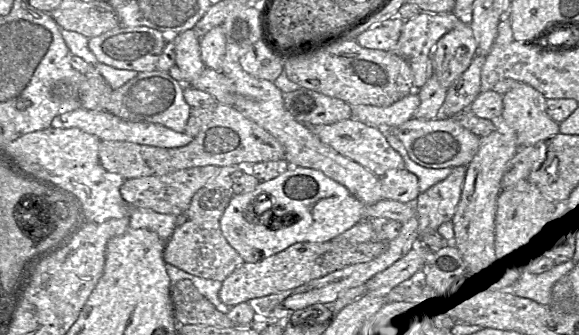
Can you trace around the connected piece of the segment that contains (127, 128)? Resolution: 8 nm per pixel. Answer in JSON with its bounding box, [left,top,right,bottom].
[51,108,193,148]

